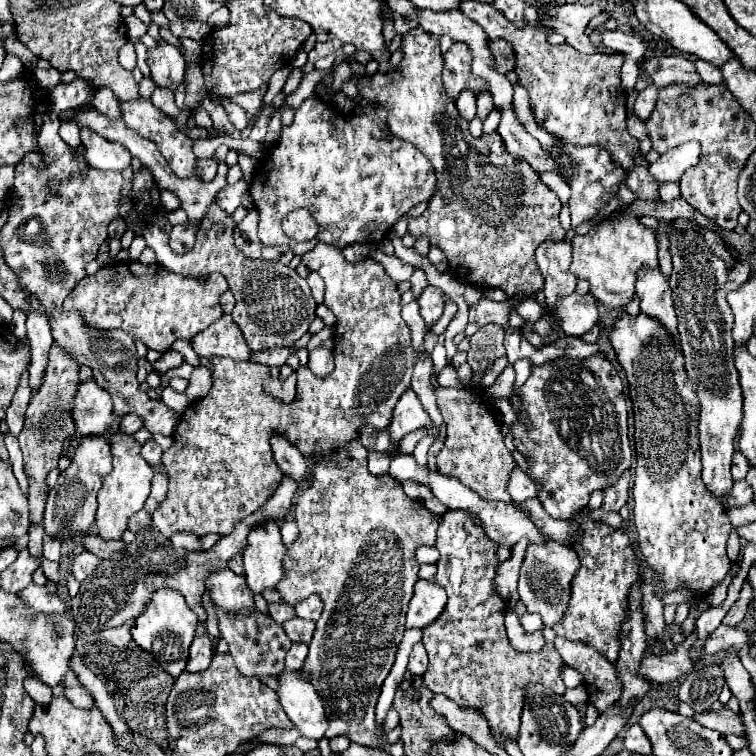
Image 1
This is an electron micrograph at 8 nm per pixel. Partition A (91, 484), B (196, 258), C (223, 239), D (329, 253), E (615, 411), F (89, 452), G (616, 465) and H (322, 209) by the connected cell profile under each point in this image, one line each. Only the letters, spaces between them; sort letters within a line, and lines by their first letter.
A F
B C
D
E G
H

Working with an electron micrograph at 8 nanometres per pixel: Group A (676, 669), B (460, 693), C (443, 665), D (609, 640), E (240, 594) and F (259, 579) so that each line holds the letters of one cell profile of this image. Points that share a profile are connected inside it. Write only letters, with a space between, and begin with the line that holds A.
A
B C
D
E
F

